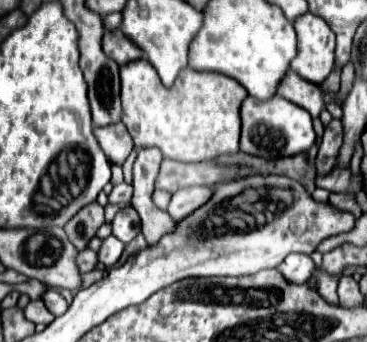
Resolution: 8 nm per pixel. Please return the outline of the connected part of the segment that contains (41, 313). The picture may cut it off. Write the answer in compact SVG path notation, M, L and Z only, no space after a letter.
M36 300L36 302L30 302L26 308L24 308L24 316L34 322L34 324L50 324L54 320L54 316L48 312L48 308L44 306L42 300Z

